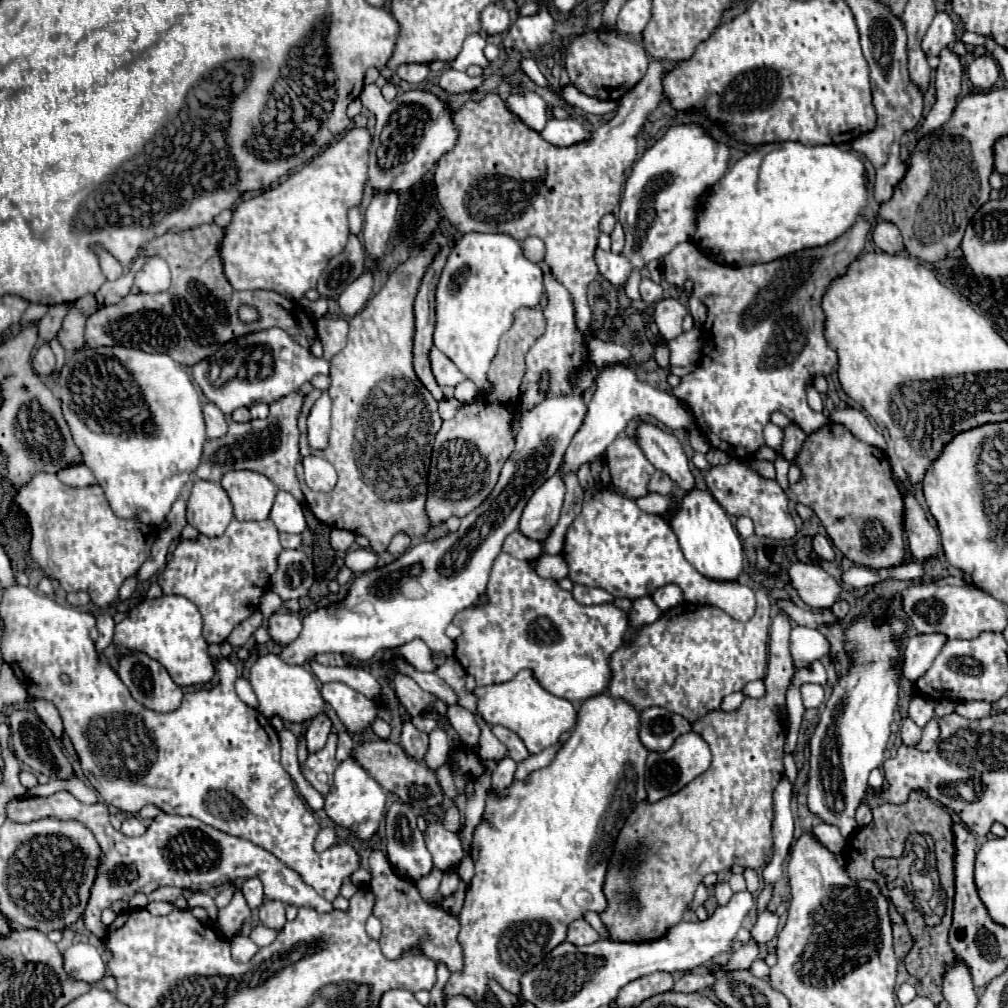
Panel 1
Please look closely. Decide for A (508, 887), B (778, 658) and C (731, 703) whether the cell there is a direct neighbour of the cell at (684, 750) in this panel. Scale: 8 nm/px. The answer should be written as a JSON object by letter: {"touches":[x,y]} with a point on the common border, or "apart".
{"A":{"touches":[643,776]},"B":{"touches":[693,778]},"C":"apart"}

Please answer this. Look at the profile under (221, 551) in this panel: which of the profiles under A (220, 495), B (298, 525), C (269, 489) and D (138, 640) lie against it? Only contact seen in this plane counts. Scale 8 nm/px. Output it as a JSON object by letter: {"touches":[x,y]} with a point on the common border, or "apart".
{"A":{"touches":[218,535]},"B":{"touches":[274,524]},"C":{"touches":[250,520]},"D":{"touches":[196,608]}}

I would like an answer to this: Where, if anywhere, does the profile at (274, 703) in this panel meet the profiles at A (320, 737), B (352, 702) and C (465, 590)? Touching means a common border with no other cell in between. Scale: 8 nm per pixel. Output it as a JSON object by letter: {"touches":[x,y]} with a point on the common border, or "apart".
{"A":{"touches":[314,716]},"B":{"touches":[321,694]},"C":{"touches":[288,662]}}

